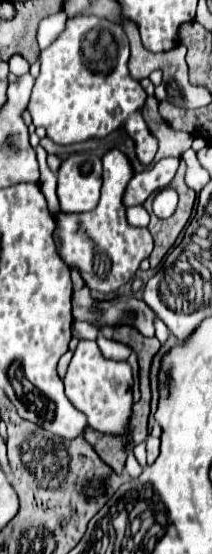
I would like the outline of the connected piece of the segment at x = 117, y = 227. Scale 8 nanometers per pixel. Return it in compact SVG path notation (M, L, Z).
M112 149L102 157L102 165L102 188L98 207L94 211L78 215L60 213L56 225L62 239L62 261L70 267L76 267L90 289L110 293L132 281L142 259L146 259L152 251L152 235L148 233L148 229L130 227L126 223L126 208L122 203L122 195L134 175L128 159L120 151Z

